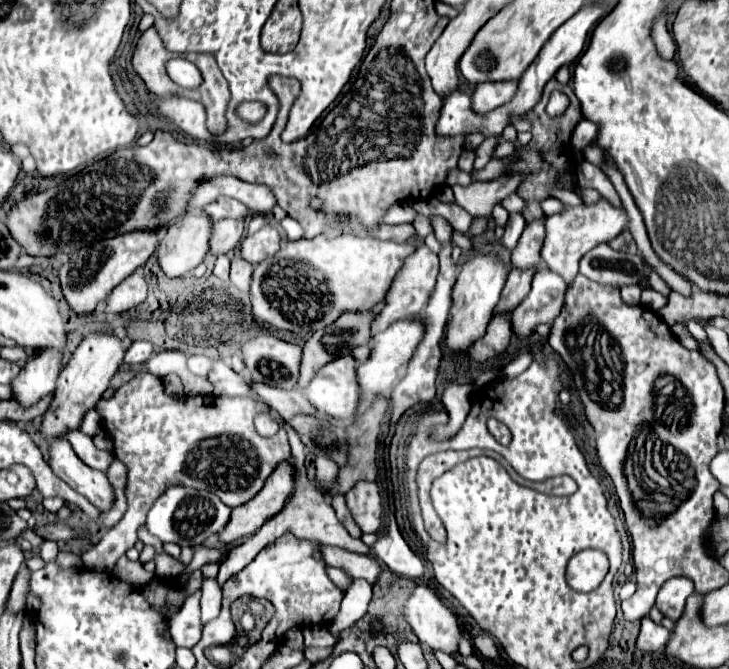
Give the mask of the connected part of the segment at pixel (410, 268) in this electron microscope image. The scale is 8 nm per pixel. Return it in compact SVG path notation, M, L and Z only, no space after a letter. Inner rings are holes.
M420 244L414 254L410 254L402 266L402 270L398 272L398 278L392 282L388 294L386 294L386 306L378 312L378 318L374 320L372 326L372 334L378 334L378 330L382 330L382 326L390 326L390 322L398 320L398 318L406 318L410 314L420 314L424 312L434 286L436 286L436 276L438 276L438 256L434 252L430 252L426 248L426 244Z

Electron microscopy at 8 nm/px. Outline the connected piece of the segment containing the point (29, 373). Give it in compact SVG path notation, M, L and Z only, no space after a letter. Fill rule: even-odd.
M46 348L46 350L32 352L26 358L18 378L14 378L12 382L16 400L22 402L24 406L30 406L44 394L54 392L60 372L62 372L62 352L60 350Z

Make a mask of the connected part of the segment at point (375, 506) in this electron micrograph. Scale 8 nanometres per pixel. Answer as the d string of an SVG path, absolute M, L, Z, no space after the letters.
M360 482L358 486L354 486L352 490L348 490L344 494L346 498L346 506L352 514L352 518L356 520L356 524L360 526L362 532L378 532L382 520L382 506L380 506L380 496L378 496L378 488L374 482Z

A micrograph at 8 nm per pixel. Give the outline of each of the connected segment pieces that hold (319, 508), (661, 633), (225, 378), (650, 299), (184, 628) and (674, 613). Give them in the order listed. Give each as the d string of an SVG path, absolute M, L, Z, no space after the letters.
M286 424L286 428L288 428L290 446L292 446L294 490L292 490L292 494L290 494L286 506L282 508L282 512L278 512L276 516L272 516L256 534L252 534L252 536L246 538L242 544L238 544L236 548L230 550L230 556L228 556L226 562L220 564L220 572L218 572L218 578L216 578L216 582L218 582L220 588L224 586L226 578L238 574L264 546L268 546L270 542L278 540L278 538L280 538L282 534L286 534L286 532L292 532L292 534L294 534L296 538L300 538L300 540L308 538L308 540L312 540L312 542L320 542L320 544L330 544L330 546L346 548L346 550L358 552L358 554L368 554L368 550L370 550L362 540L356 540L356 538L352 538L352 536L346 532L346 528L338 522L338 518L336 518L336 514L334 514L334 508L330 506L330 500L324 498L324 496L316 490L316 486L314 486L312 480L308 480L308 476L306 476L306 464L304 464L304 462L306 462L304 446L302 446L300 438L294 434L294 430L292 430L288 424Z
M648 616L642 618L642 628L640 628L640 636L638 636L640 650L646 650L646 652L664 650L668 640L670 640L670 632L664 626L654 624Z
M216 362L212 366L208 378L214 384L216 396L250 396L250 398L254 398L254 394L250 394L250 386L248 386L246 378L236 374L224 362Z
M648 288L648 290L642 292L642 306L646 306L648 310L658 312L662 306L666 306L666 298L660 292Z
M202 590L192 592L182 610L170 620L170 634L176 646L192 648L200 636L202 636L202 624L200 624L200 596Z
M676 576L670 578L670 582L666 582L666 586L662 586L662 590L658 592L656 598L656 608L670 620L678 620L684 612L684 604L686 598L694 594L694 582L686 576Z

